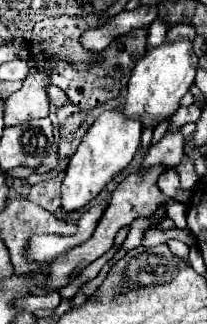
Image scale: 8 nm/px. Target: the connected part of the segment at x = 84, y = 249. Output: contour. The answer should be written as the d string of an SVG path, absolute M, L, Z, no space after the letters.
M155 165L151 169L139 169L137 173L131 173L123 183L119 183L119 187L115 189L115 193L111 195L111 203L107 203L91 239L87 239L85 243L81 243L79 247L73 247L73 249L67 249L59 259L55 259L55 263L51 263L51 269L47 271L47 281L45 281L45 289L49 291L59 291L63 289L65 285L69 285L89 263L93 263L95 259L99 259L101 255L105 255L111 245L113 245L113 239L115 239L115 233L125 227L125 225L131 225L137 217L141 215L151 215L151 211L155 211L159 205L165 203L165 195L159 191L157 187L157 177L165 171L167 167L165 165Z

